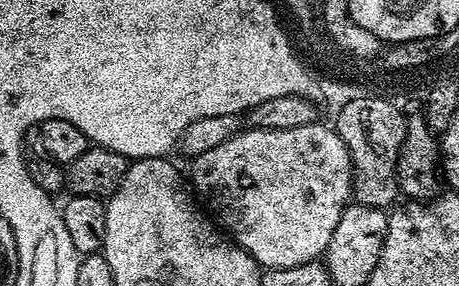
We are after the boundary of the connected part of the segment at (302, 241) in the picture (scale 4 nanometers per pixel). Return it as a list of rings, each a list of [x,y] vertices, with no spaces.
[[[308,123],[299,129],[245,129],[192,160],[192,190],[209,202],[208,210],[217,214],[216,222],[228,232],[232,242],[262,268],[280,269],[320,260],[329,248],[331,233],[335,233],[343,209],[350,202],[353,162],[349,150],[336,130],[324,127],[323,123]]]

